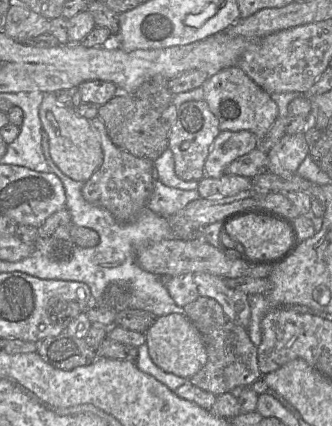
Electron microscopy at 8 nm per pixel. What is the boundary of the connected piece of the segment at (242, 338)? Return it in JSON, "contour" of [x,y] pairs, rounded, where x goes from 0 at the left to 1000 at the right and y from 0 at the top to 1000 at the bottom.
{"contour":[[[599,697],[554,718],[551,735],[605,784],[623,829],[617,857],[566,890],[575,901],[657,930],[717,908],[747,908],[792,883],[777,864],[774,815],[744,772],[699,756],[651,704]]]}

